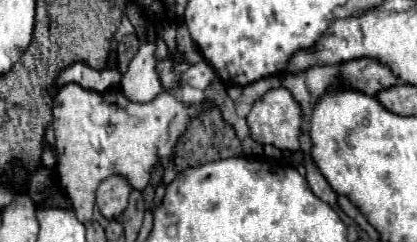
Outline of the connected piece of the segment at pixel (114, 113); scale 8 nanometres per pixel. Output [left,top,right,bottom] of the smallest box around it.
[52,84,212,222]

